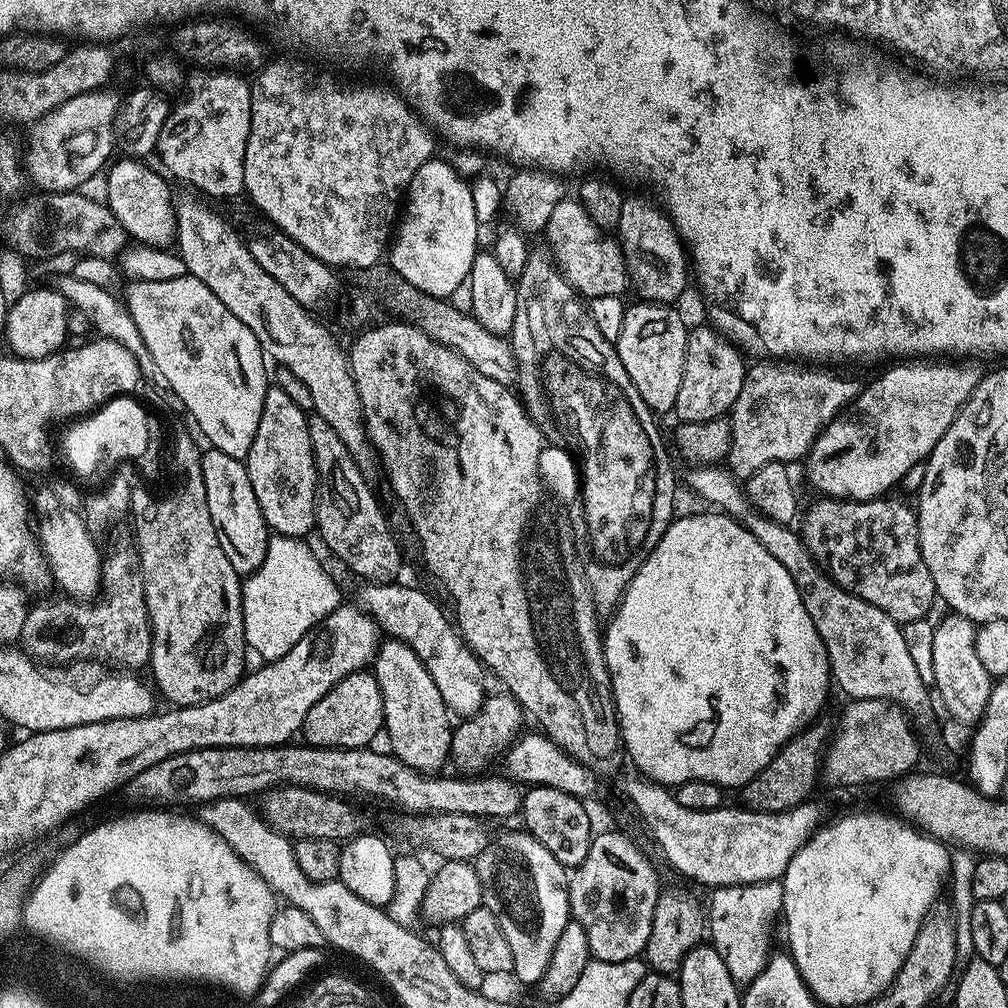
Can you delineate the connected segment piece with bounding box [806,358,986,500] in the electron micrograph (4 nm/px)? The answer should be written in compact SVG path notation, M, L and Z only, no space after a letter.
M960 358L957 364L900 364L869 388L863 387L854 401L856 412L848 410L831 420L812 444L806 463L821 493L828 498L874 500L891 493L888 491L903 481L910 466L924 464L986 375L986 369L972 359L976 358Z

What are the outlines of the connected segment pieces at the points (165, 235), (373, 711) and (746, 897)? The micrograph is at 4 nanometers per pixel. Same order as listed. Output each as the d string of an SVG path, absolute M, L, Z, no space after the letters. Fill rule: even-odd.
M117 159L107 169L107 206L133 241L141 245L167 249L176 238L176 210L173 197L170 198L168 190L169 181L159 171L156 173L154 169L147 168L144 165L147 163L143 159L123 159Z
M361 670L342 678L306 714L302 736L313 748L366 748L384 725L384 699L375 675Z
M767 880L758 884L728 885L713 889L708 905L708 934L712 947L726 964L730 976L739 987L747 987L761 973L770 957L768 950L768 924L783 911L784 884L780 880Z

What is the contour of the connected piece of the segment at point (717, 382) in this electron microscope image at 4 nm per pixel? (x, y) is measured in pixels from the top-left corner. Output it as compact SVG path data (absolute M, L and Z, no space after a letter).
M693 327L689 331L688 341L686 342L682 386L678 386L678 402L674 409L674 416L677 416L677 421L685 424L701 424L702 422L710 422L712 419L727 417L744 385L746 363L744 364L743 358L740 357L739 350L728 341L731 339L727 335L721 334L715 327L707 327Z

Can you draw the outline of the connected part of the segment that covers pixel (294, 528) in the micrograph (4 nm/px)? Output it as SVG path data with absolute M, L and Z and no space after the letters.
M269 387L262 405L262 414L258 423L258 430L254 436L246 459L246 467L250 474L250 486L254 486L254 498L258 498L258 506L262 510L264 520L269 529L278 536L307 537L316 527L316 463L314 462L312 447L310 446L310 432L308 430L308 416L281 388Z

